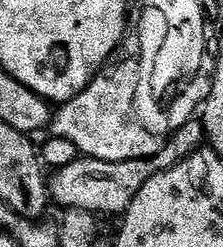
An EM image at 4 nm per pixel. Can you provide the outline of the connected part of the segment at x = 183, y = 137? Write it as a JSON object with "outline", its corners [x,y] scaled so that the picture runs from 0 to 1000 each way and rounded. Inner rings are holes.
{"outline":[[[874,482],[825,498],[780,534],[776,555],[749,571],[740,595],[700,628],[646,644],[592,644],[502,660],[466,644],[413,644],[408,636],[354,632],[350,648],[247,680],[215,733],[215,761],[247,834],[278,830],[283,850],[377,846],[426,870],[457,862],[516,862],[543,870],[610,806],[628,757],[682,725],[717,692],[762,684],[794,652],[857,636],[915,587],[915,526],[901,486]]]}

